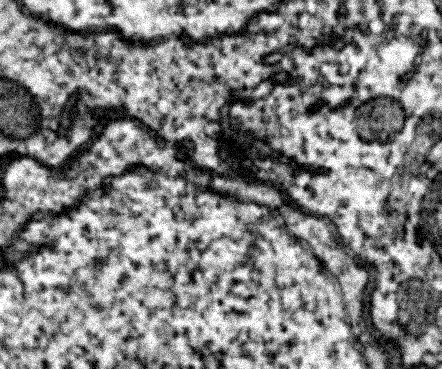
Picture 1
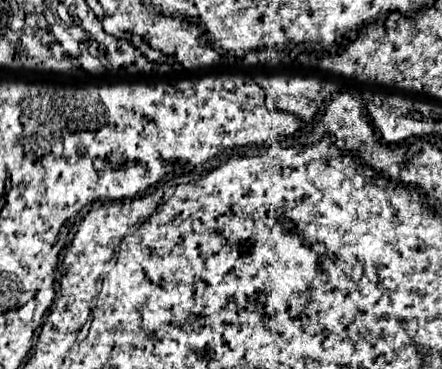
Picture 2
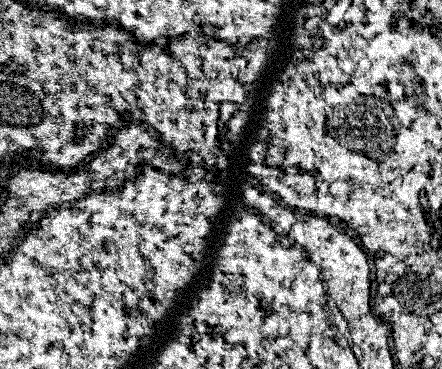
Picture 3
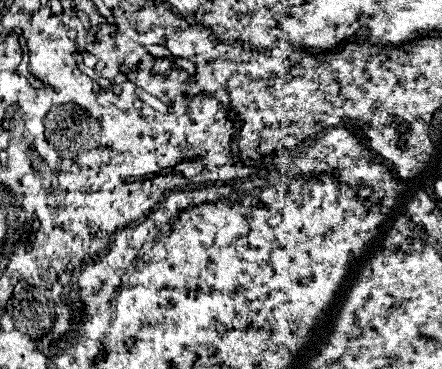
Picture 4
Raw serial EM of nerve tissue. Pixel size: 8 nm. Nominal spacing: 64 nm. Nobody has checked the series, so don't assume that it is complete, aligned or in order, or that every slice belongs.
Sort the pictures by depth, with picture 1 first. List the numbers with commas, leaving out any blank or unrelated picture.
1, 4, 3, 2

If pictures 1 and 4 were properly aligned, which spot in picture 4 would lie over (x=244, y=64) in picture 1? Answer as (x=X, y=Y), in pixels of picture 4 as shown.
(x=208, y=72)

